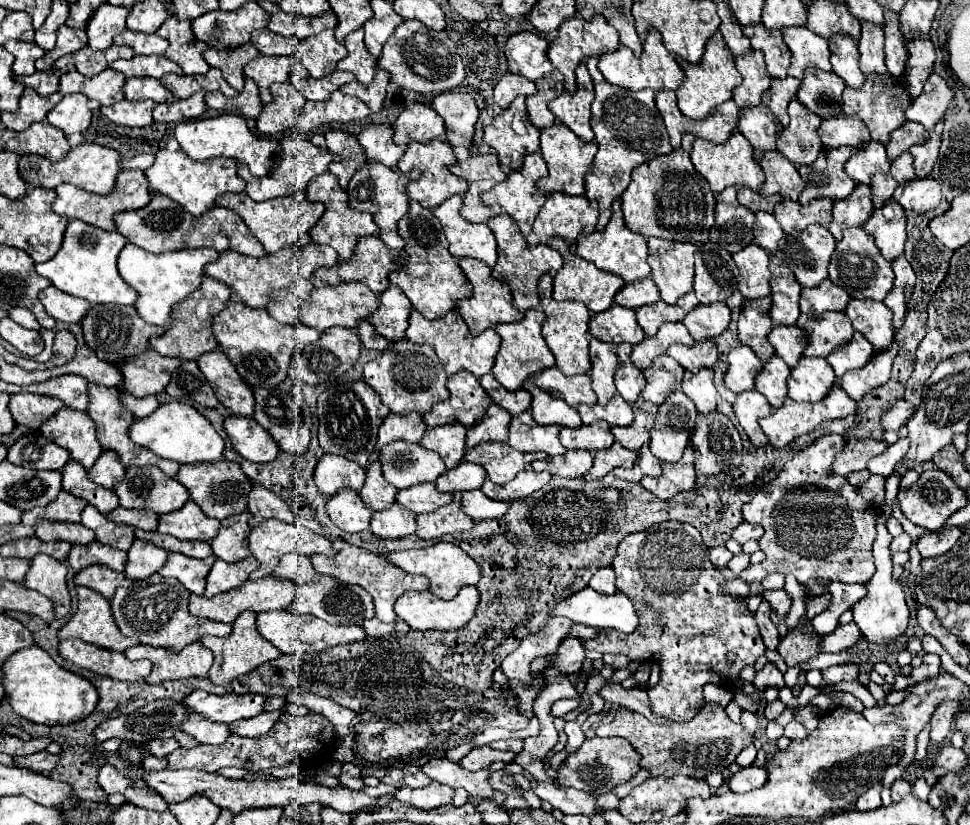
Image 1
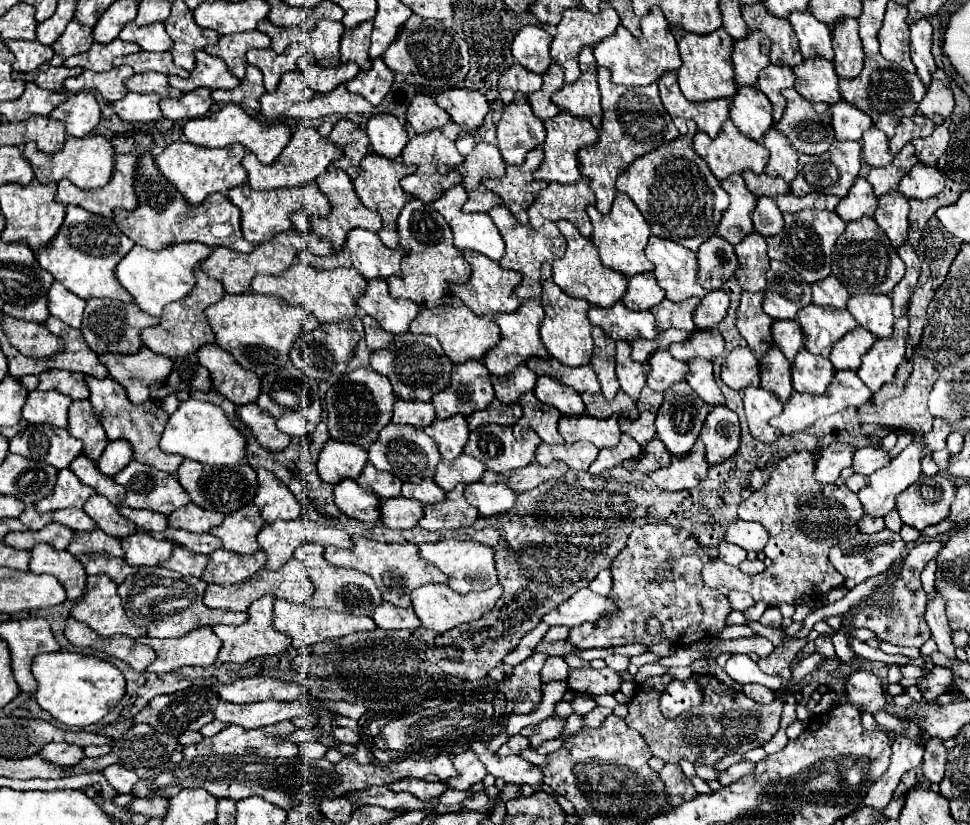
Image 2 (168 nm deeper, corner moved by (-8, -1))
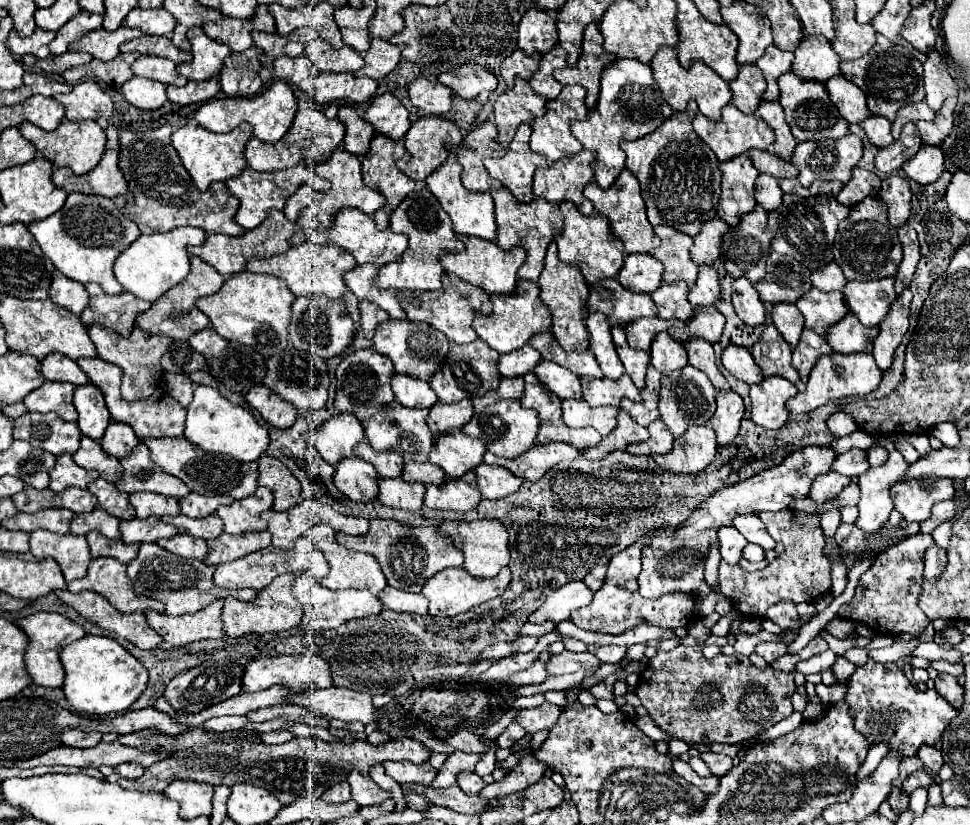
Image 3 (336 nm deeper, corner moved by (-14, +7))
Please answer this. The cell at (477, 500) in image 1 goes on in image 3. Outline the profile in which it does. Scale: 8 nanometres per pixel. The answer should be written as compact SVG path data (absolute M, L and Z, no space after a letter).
M488 464L476 466L478 490L488 500L498 500L514 494L522 486L522 482L524 482L522 478L514 476L510 470L502 466L488 466Z

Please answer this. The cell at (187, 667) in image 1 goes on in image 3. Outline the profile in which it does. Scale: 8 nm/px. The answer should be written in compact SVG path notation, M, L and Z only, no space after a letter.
M216 600L214 604L206 606L198 614L178 616L178 618L158 614L158 612L146 612L146 620L162 636L164 640L164 644L160 646L162 650L172 650L172 648L186 646L198 640L208 640L208 638L222 640L226 638L224 624L220 620L222 604L224 600Z

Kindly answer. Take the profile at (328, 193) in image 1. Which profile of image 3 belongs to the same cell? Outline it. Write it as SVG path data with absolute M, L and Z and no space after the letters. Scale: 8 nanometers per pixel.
M338 148L338 150L332 152L332 156L330 156L326 162L316 164L316 167L313 165L313 170L318 176L330 180L330 182L332 182L332 188L330 188L330 192L314 192L310 186L298 188L298 192L294 192L294 194L286 200L286 206L284 206L284 214L286 214L286 218L290 218L292 222L298 222L302 210L304 210L306 206L312 206L312 204L316 204L317 208L319 208L320 216L317 217L321 225L325 228L331 227L335 214L338 210L342 210L342 208L356 208L356 210L360 210L360 212L364 212L364 214L374 214L378 208L382 208L384 196L382 196L380 192L376 192L376 190L364 186L362 176L360 176L360 160L354 158L354 156L350 156L350 152Z

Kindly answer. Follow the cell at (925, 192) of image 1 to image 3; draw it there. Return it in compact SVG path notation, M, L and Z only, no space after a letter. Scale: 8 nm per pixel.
M922 146L916 156L902 164L902 170L918 184L932 184L944 172L944 154L938 146Z

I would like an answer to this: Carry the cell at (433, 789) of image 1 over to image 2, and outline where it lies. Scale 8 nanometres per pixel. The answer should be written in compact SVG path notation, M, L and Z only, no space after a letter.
M402 778L402 780L390 782L388 788L394 792L412 792L420 800L438 798L446 790L446 786L442 782L426 782L426 780L418 780L418 778Z

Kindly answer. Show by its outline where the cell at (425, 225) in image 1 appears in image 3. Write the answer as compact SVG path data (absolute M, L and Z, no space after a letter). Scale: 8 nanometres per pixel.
M428 188L412 192L392 212L390 230L406 234L410 238L410 246L402 254L400 264L394 262L394 264L386 264L386 266L380 268L376 286L394 288L394 290L408 288L408 290L420 290L420 292L438 290L440 282L442 282L442 276L444 276L444 268L440 264L440 254L444 254L444 252L462 252L464 250L464 242L460 242L456 238L456 234L452 230L452 220L446 212L442 212L442 206L440 206L438 198Z

